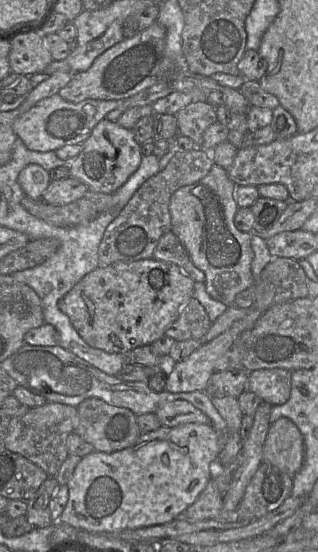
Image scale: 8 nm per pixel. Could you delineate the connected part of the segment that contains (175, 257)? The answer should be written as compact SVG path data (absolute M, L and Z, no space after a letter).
M171 230L160 237L153 258L162 262L174 263L195 282L205 282L204 272L193 264L186 249Z

